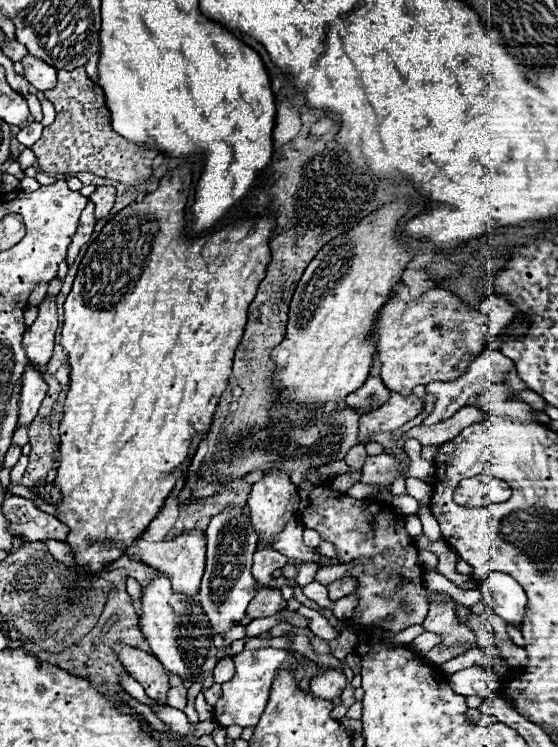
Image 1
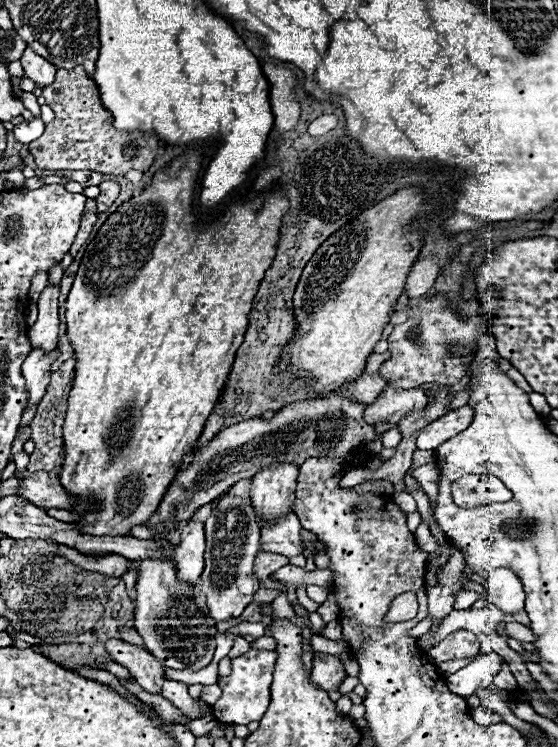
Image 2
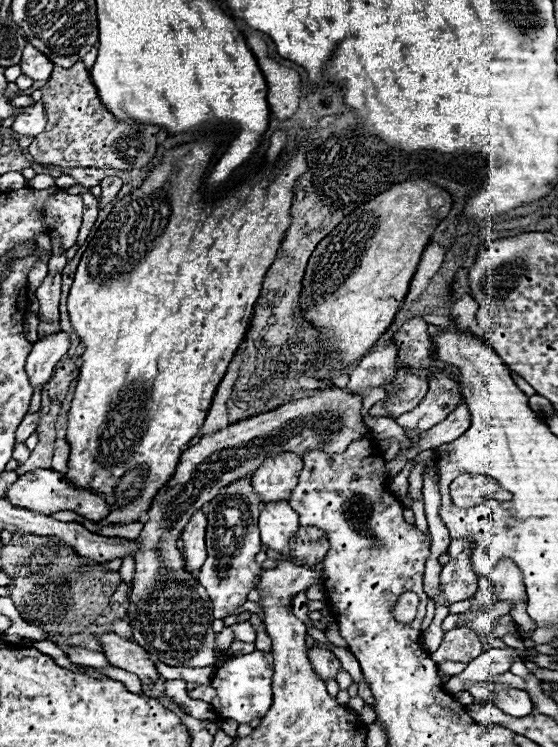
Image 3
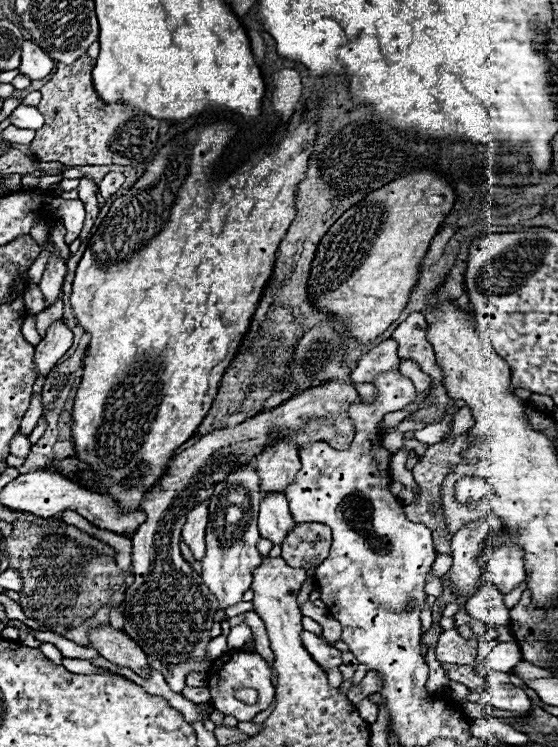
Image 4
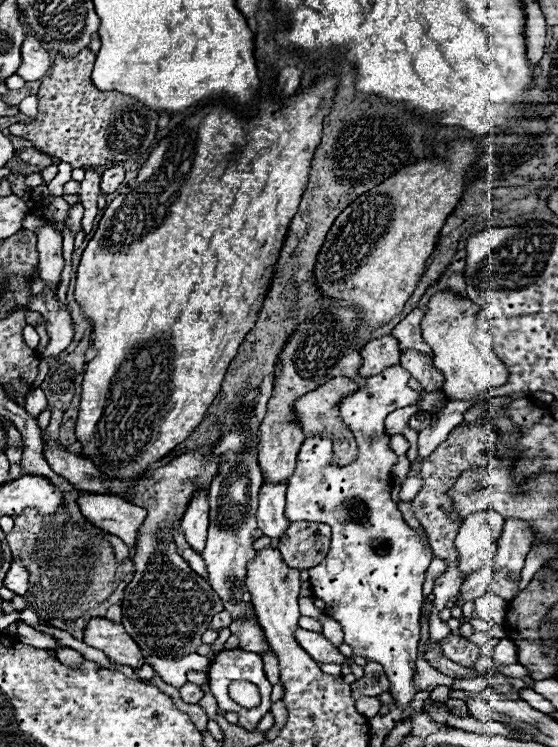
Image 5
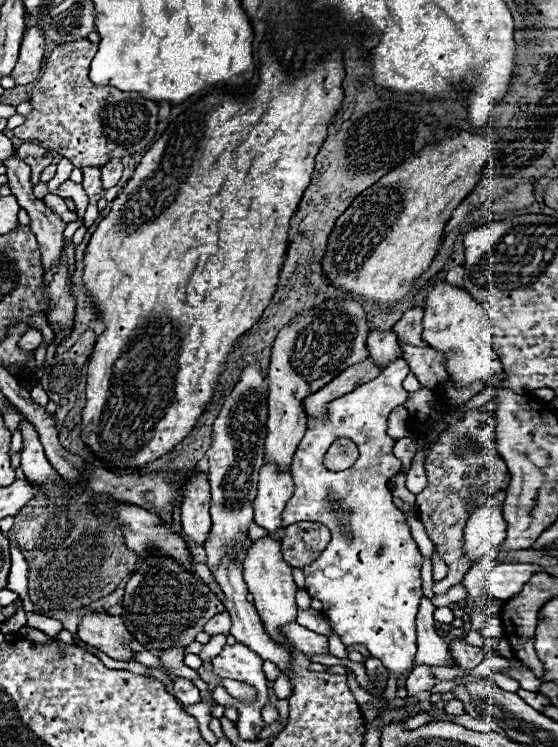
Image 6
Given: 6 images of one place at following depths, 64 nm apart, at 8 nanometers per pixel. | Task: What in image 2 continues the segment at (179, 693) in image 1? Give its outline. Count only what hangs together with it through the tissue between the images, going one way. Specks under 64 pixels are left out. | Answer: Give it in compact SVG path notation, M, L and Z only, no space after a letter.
M165 680L162 688L162 696L168 698L174 706L178 706L186 716L192 720L210 715L205 714L200 709L199 700L194 700L188 694L188 686L184 682L176 682L176 680Z

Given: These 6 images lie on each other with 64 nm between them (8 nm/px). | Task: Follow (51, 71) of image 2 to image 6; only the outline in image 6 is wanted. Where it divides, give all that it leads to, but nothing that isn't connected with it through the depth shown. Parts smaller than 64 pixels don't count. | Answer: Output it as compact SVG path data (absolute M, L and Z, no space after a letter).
M36 22L26 26L24 36L22 36L22 44L20 44L20 58L14 66L14 70L10 72L10 76L14 78L14 82L18 86L26 86L32 80L36 80L40 74L40 68L44 64L44 58L46 58L42 30L34 24Z

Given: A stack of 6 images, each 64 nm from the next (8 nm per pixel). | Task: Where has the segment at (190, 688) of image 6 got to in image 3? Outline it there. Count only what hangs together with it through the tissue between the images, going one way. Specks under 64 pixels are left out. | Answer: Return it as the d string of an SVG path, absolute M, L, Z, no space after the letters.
M198 686L194 690L188 690L188 696L194 700L204 700L204 702L212 702L214 698L214 690L212 686Z

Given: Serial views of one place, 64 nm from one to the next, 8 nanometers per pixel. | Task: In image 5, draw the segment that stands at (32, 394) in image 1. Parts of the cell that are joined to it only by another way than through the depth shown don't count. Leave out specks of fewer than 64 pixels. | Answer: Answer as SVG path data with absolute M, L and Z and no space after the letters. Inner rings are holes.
M44 288L42 292L32 294L30 308L36 312L42 312L42 316L46 318L46 330L50 336L50 344L40 358L54 358L64 348L68 348L68 344L74 336L72 318L70 318L68 304L58 302L58 288ZM42 292L44 292L44 298L42 298ZM34 296L38 296L38 298L34 298Z

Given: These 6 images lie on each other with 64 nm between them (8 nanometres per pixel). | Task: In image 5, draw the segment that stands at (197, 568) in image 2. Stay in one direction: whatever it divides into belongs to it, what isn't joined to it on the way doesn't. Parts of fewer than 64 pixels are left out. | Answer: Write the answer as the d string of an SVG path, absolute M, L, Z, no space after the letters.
M196 492L182 516L182 530L186 542L196 550L202 552L206 544L208 532L208 492Z

